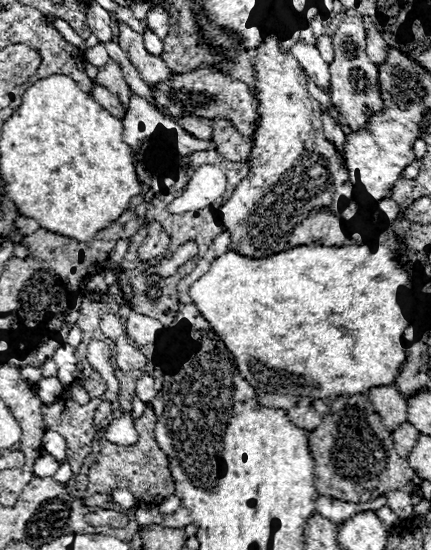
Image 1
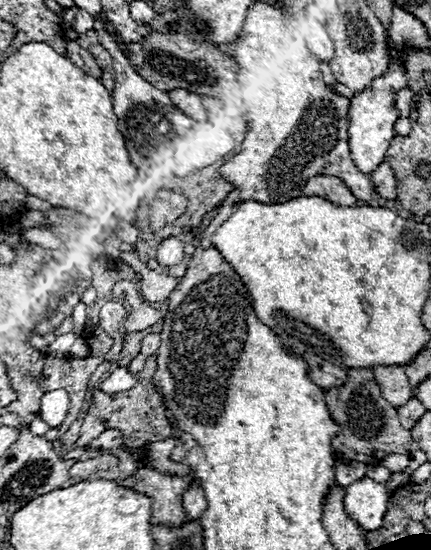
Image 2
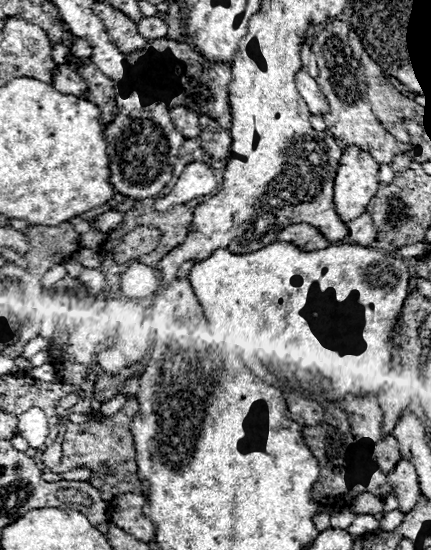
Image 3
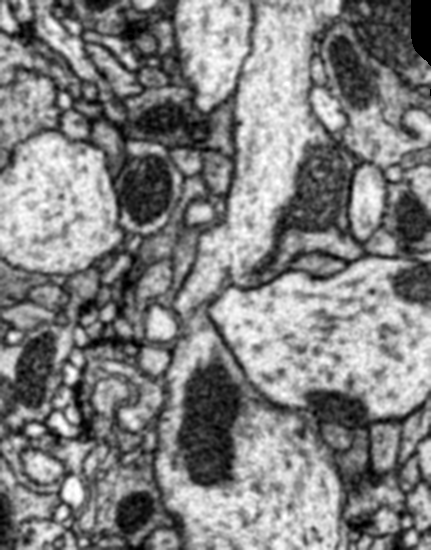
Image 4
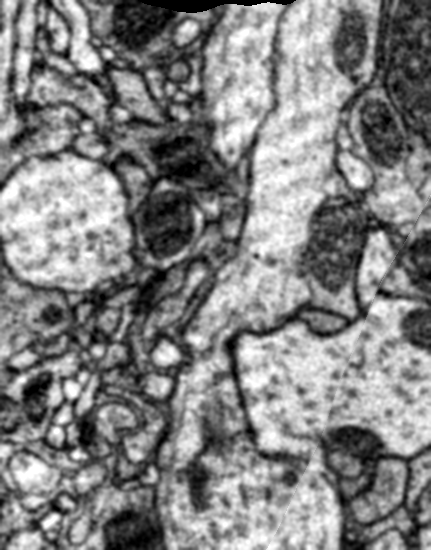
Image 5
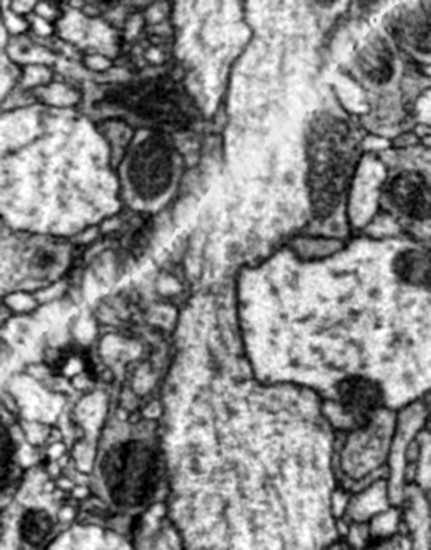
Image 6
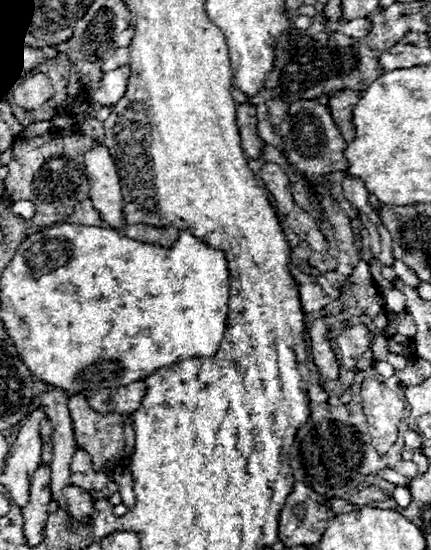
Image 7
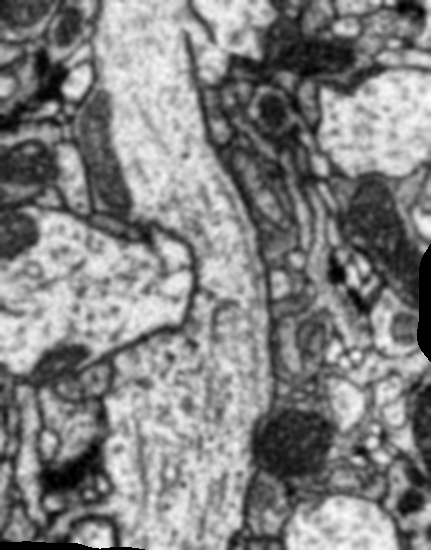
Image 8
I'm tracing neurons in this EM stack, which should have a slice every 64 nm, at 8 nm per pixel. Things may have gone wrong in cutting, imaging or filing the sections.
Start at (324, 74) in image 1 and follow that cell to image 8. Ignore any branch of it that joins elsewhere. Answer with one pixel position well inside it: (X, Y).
(74, 87)

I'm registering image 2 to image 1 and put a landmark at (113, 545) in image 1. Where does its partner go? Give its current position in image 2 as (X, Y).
(99, 489)

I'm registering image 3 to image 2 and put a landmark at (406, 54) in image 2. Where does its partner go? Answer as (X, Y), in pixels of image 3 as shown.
(392, 109)

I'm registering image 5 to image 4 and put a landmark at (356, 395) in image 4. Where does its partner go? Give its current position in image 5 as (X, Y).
(364, 427)

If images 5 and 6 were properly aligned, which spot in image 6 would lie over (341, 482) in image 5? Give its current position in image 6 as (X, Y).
(333, 430)

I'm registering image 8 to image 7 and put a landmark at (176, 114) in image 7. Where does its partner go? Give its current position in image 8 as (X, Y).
(139, 104)

